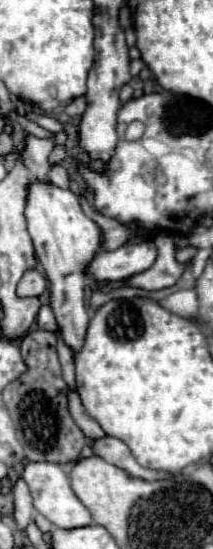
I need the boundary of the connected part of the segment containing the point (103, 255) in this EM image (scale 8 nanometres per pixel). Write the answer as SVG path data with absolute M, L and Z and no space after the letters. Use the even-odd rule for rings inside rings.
M151 240L139 244L125 244L113 252L97 252L89 266L85 268L87 276L97 282L125 280L133 274L147 270L157 258L157 248Z

